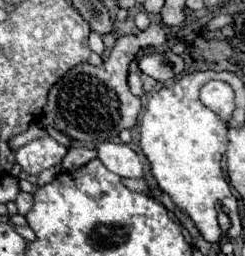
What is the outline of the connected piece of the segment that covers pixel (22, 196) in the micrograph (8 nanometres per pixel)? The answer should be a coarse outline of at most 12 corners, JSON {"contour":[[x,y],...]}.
{"contour":[[19,193],[18,213],[25,216],[33,207],[31,193]]}

